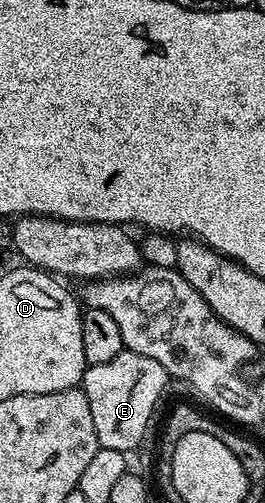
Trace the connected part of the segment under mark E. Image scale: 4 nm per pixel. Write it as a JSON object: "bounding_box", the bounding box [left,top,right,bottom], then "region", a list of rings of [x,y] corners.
{"bounding_box":[82,349,170,453],"region":[[[125,349],[114,357],[114,361],[102,361],[102,365],[91,365],[85,370],[82,389],[86,393],[86,401],[90,401],[90,413],[94,416],[94,433],[98,433],[101,447],[118,449],[131,453],[144,439],[148,426],[152,423],[152,414],[170,384],[170,376],[158,361],[150,361],[150,357],[142,357],[142,353],[134,353]]]}

